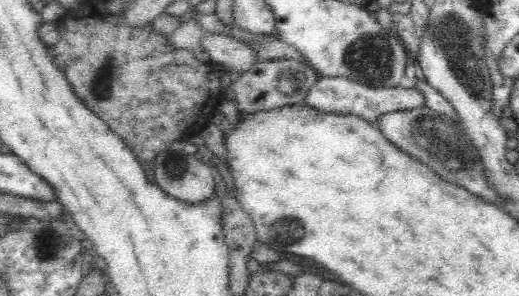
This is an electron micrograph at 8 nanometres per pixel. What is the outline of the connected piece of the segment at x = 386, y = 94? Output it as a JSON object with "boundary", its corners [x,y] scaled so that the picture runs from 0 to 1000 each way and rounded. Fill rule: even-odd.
{"boundary":[[[620,257],[593,304],[590,331],[574,355],[593,355],[593,361],[609,372],[632,375],[644,385],[686,389],[723,422],[728,412],[728,399],[732,399],[730,392],[742,378],[798,372],[798,365],[809,365],[809,358],[821,361],[821,328],[813,321],[813,307],[798,301],[798,294],[782,280],[767,294],[721,297],[667,260]]]}

